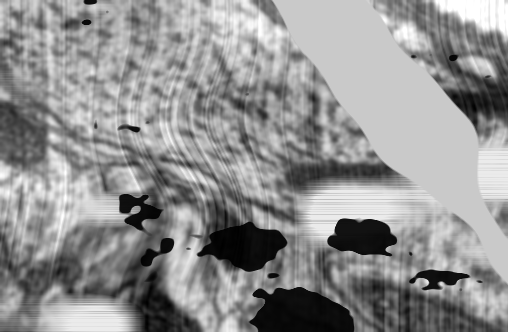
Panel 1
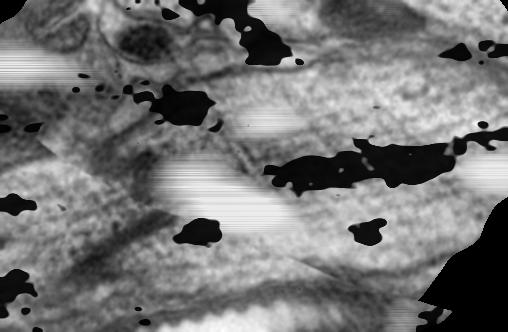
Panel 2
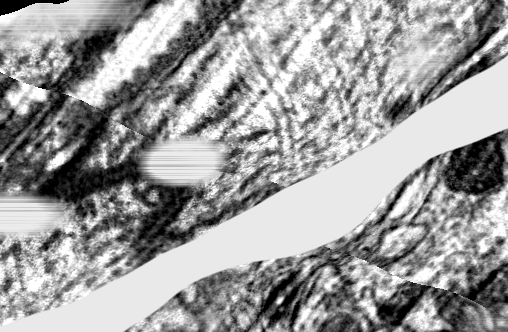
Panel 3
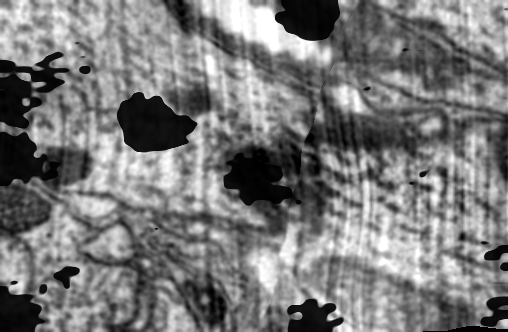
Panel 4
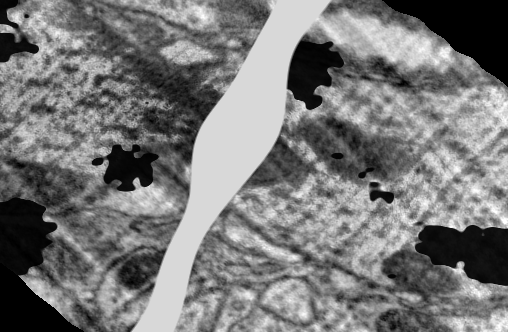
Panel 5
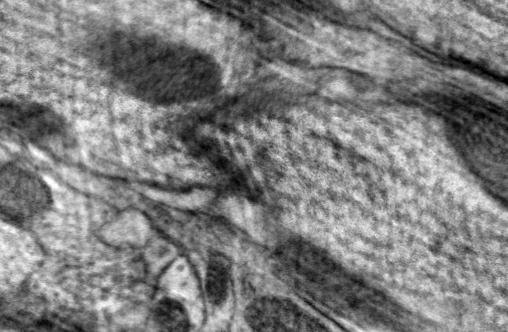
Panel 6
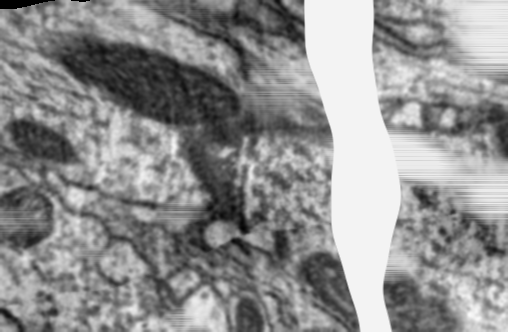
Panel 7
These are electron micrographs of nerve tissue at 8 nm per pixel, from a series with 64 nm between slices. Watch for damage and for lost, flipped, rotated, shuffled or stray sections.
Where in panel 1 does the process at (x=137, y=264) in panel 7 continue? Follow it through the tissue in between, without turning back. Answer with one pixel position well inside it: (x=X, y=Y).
(x=130, y=178)

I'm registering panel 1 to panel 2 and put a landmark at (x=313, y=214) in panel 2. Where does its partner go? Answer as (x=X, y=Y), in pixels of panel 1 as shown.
(x=194, y=16)

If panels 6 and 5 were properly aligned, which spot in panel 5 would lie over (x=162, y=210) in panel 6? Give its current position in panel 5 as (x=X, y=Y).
(x=273, y=265)

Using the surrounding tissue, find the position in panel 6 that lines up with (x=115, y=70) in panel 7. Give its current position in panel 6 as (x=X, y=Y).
(x=113, y=50)

